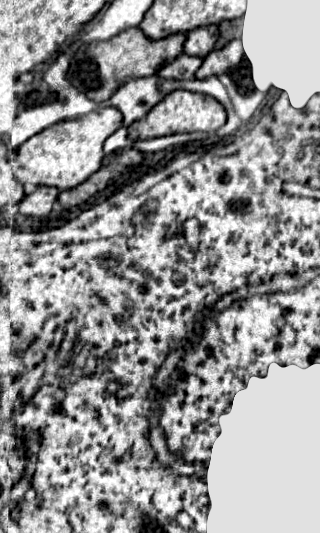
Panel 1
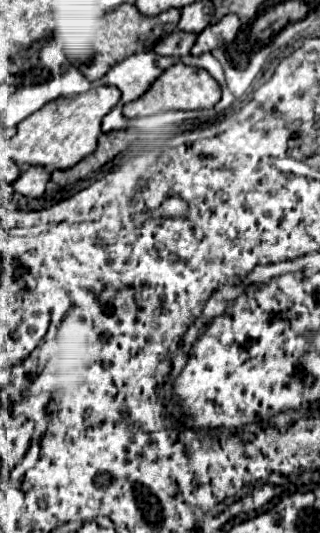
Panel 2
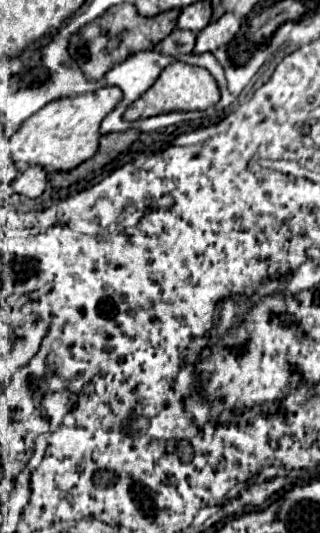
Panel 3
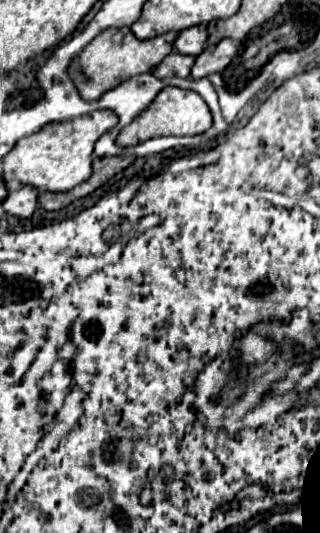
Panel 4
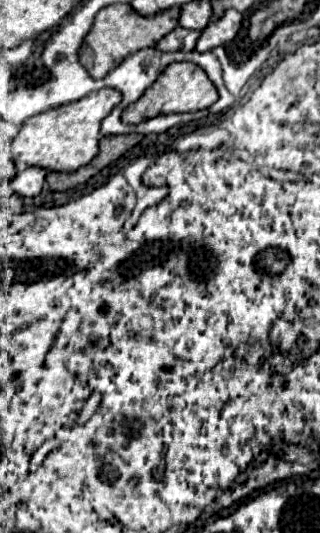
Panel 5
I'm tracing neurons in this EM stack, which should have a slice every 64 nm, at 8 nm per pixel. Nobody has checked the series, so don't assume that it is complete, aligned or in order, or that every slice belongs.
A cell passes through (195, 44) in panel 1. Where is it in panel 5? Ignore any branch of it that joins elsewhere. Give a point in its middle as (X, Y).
(194, 17)

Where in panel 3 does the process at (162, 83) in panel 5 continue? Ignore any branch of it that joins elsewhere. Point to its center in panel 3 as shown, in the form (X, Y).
(182, 88)

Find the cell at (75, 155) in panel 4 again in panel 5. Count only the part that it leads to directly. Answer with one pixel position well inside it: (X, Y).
(62, 140)

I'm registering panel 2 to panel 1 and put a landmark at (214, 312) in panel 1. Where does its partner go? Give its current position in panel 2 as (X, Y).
(211, 289)

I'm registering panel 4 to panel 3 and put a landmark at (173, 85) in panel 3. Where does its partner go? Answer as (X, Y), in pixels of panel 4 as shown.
(168, 110)

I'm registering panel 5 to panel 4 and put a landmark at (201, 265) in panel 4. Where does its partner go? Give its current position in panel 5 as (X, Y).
(211, 239)

